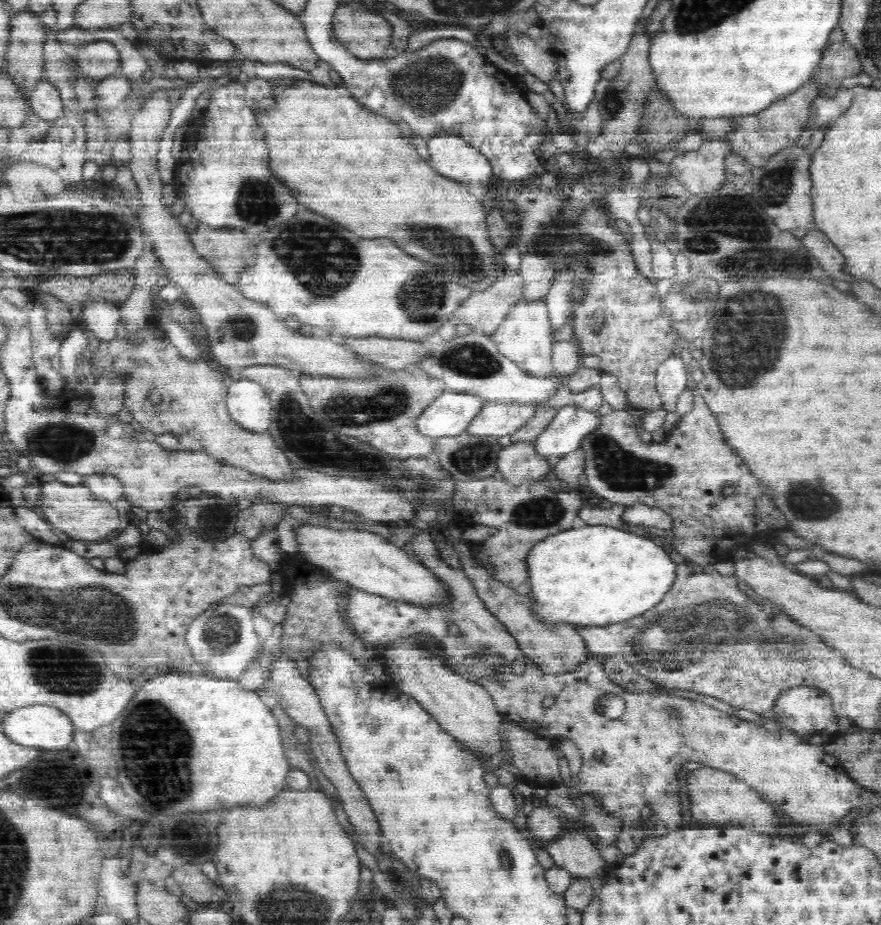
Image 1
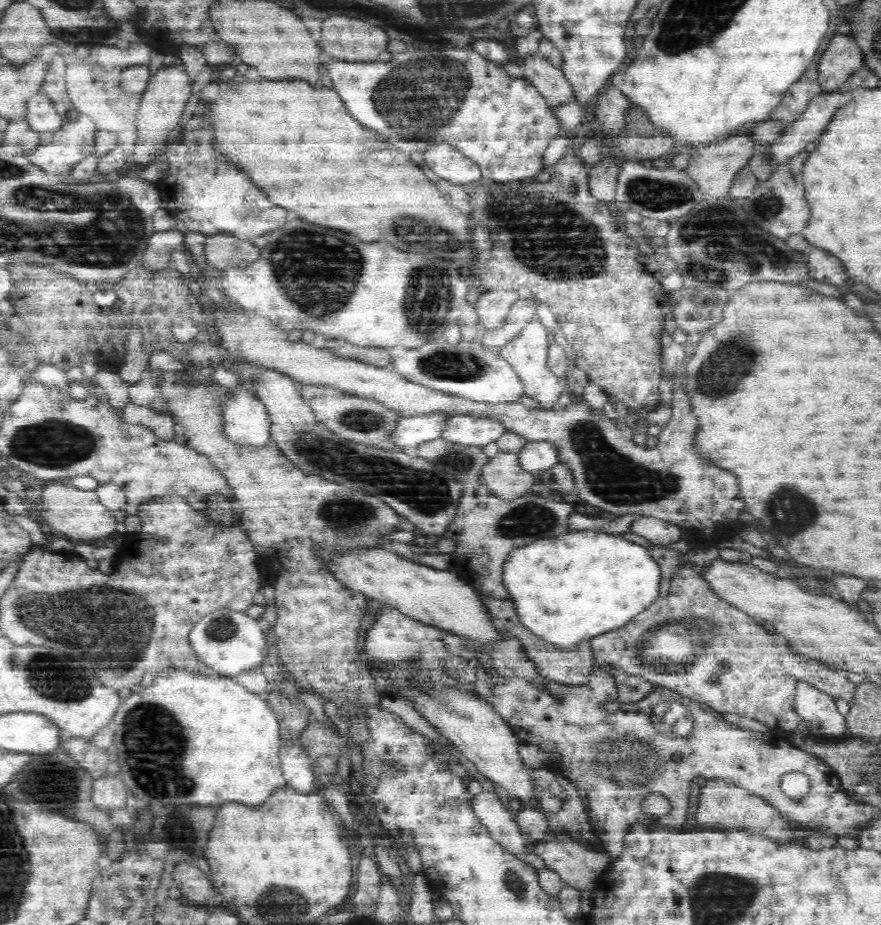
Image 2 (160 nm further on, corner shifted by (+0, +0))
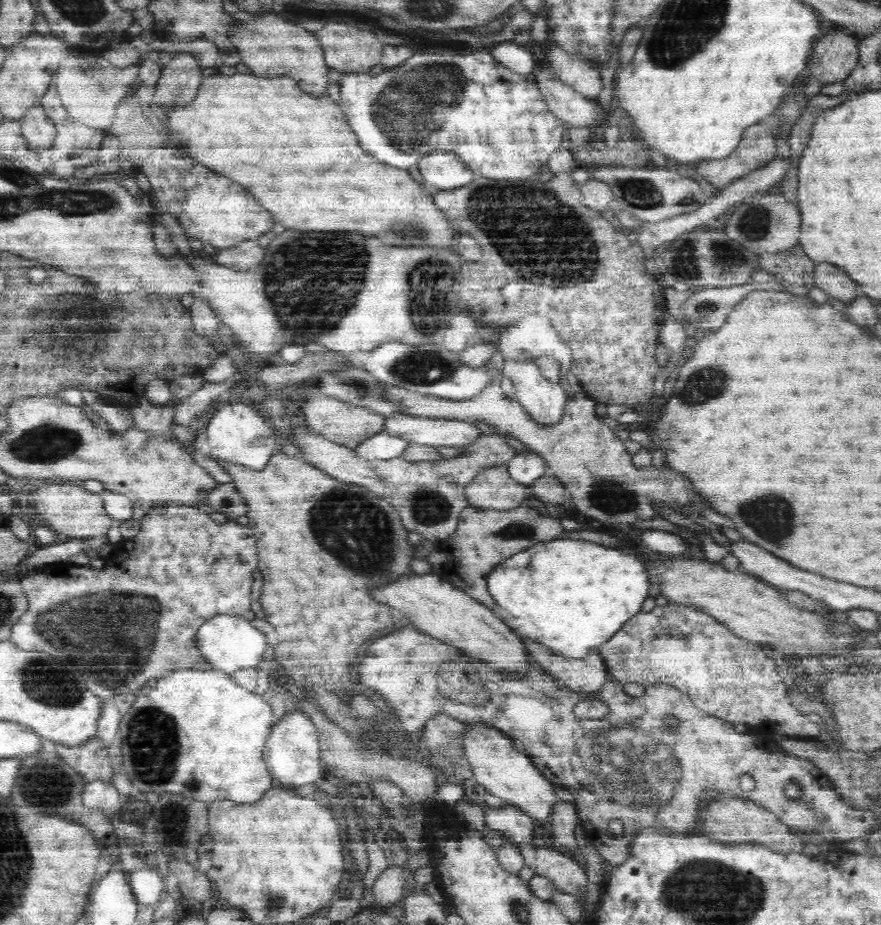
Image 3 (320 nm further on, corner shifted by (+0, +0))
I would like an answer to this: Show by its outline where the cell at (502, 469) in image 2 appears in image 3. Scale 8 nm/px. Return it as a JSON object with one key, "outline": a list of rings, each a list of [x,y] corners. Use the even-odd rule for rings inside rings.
{"outline":[[[506,464],[480,469],[465,488],[469,503],[498,510],[522,505],[530,486],[514,480],[509,468]]]}

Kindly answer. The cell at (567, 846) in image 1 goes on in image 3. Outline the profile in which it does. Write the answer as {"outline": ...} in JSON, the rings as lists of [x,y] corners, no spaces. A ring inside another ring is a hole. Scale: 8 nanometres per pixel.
{"outline":[[[521,843],[521,851],[525,864],[534,869],[535,874],[551,878],[558,891],[583,899],[588,879],[586,867],[580,862],[552,847],[536,847],[532,843]]]}

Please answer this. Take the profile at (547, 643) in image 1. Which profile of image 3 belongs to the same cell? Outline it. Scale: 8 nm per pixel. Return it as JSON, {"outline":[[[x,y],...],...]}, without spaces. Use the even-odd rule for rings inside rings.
{"outline":[[[529,636],[519,638],[525,652],[533,657],[544,672],[562,681],[574,692],[596,692],[609,677],[600,655],[594,650],[582,658],[566,658]]]}

